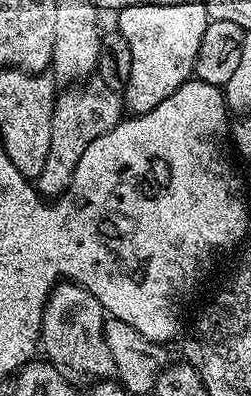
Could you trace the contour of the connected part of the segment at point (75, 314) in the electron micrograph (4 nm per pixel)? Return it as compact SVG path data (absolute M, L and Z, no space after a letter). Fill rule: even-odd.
M60 280L47 297L39 339L46 360L62 369L64 374L87 379L111 379L116 376L113 355L105 344L103 305L83 285L74 281Z

